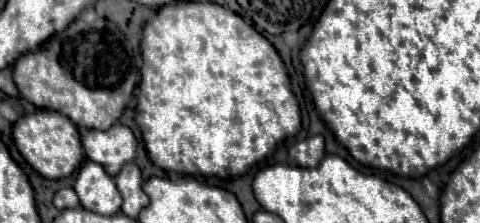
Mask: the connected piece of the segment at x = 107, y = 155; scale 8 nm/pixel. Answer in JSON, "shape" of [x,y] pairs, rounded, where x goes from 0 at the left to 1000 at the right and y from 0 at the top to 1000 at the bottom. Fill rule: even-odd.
{"shape":[[[235,556],[227,583],[185,583],[173,610],[173,664],[185,717],[206,726],[227,789],[240,789],[256,735],[281,709],[285,628],[273,574]]]}

